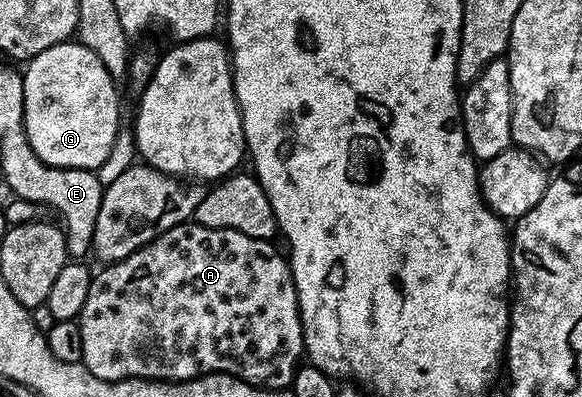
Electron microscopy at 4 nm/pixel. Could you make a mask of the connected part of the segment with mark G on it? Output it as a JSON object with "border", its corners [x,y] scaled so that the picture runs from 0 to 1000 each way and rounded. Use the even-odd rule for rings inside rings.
{"border":[[[122,101],[119,106],[105,106],[89,121],[76,121],[76,131],[69,131],[60,146],[53,146],[43,159],[40,196],[41,227],[41,282],[40,312],[45,317],[46,353],[52,355],[55,373],[60,378],[62,393],[86,418],[101,418],[117,426],[151,426],[163,431],[186,401],[186,388],[192,383],[194,358],[201,348],[206,320],[203,302],[203,227],[199,204],[187,186],[186,174],[174,159],[172,144],[165,134],[155,128],[141,106]]]}

